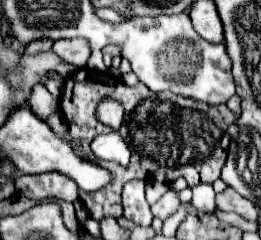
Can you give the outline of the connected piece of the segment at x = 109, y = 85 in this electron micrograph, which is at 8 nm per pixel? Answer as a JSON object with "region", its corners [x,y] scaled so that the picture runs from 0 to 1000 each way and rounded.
{"region":[[[299,288],[291,304],[276,304],[261,329],[253,329],[253,379],[268,379],[268,413],[253,404],[253,429],[238,421],[238,438],[299,438],[291,454],[276,454],[276,471],[268,471],[268,513],[261,513],[261,538],[268,538],[268,554],[276,554],[276,571],[299,588],[299,604],[307,604],[307,629],[314,629],[314,663],[330,663],[330,671],[352,671],[352,679],[368,679],[368,654],[360,654],[360,638],[345,629],[345,588],[368,571],[368,554],[406,554],[406,546],[421,546],[406,521],[391,521],[391,513],[375,513],[368,504],[368,446],[375,446],[375,429],[398,413],[398,404],[414,404],[414,413],[437,413],[437,421],[452,421],[467,446],[475,446],[475,463],[483,463],[483,479],[475,479],[475,513],[467,513],[467,529],[452,538],[452,554],[475,571],[475,588],[490,596],[490,613],[498,613],[498,629],[506,629],[506,654],[498,654],[498,688],[475,704],[475,696],[414,696],[414,688],[391,688],[391,696],[406,696],[414,713],[429,713],[429,779],[406,779],[398,796],[368,796],[368,804],[330,804],[330,796],[307,796],[307,821],[314,821],[314,846],[322,846],[322,863],[337,871],[337,888],[345,888],[345,904],[360,904],[368,921],[383,921],[398,896],[429,896],[429,904],[467,904],[467,863],[460,863],[460,813],[467,813],[467,779],[475,779],[475,763],[483,754],[498,754],[498,746],[552,746],[552,754],[621,754],[621,763],[659,763],[667,746],[682,746],[682,738],[705,738],[713,754],[720,754],[720,771],[728,779],[743,779],[743,771],[759,771],[759,763],[820,763],[835,738],[843,738],[843,713],[851,713],[851,696],[858,696],[858,679],[866,679],[866,646],[874,646],[874,604],[881,604],[881,563],[874,563],[874,529],[904,504],[904,479],[866,446],[866,438],[797,438],[797,429],[766,429],[766,421],[728,421],[728,413],[697,413],[697,446],[690,446],[690,429],[674,429],[674,421],[613,421],[613,404],[605,404],[605,388],[582,388],[559,354],[544,354],[544,346],[529,346],[529,354],[513,354],[513,363],[490,363],[490,354],[475,354],[460,329],[444,329],[437,313],[421,313],[421,304],[375,304],[375,296],[352,296],[352,288]]]}

